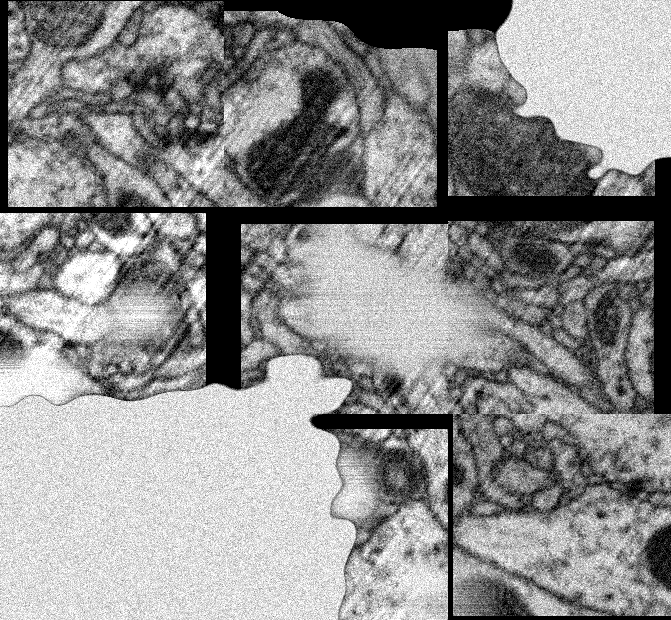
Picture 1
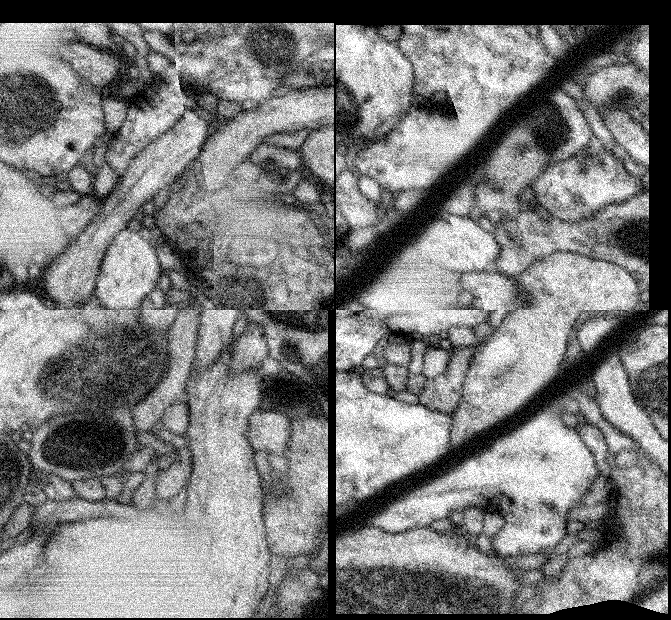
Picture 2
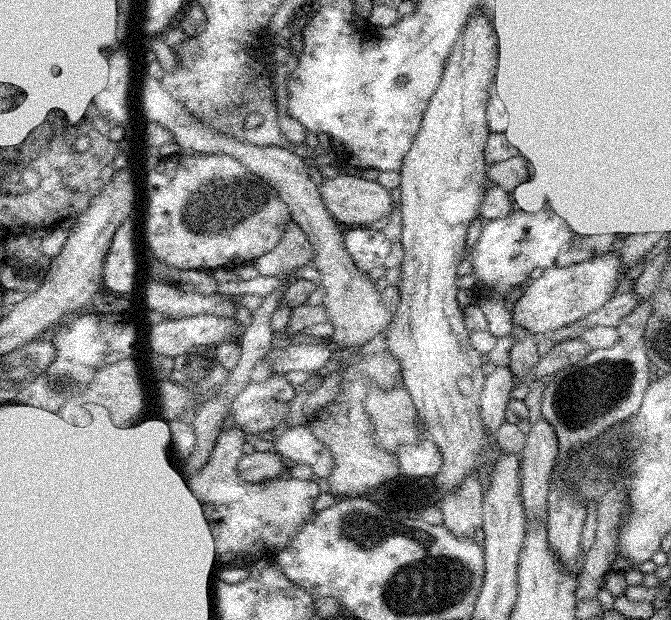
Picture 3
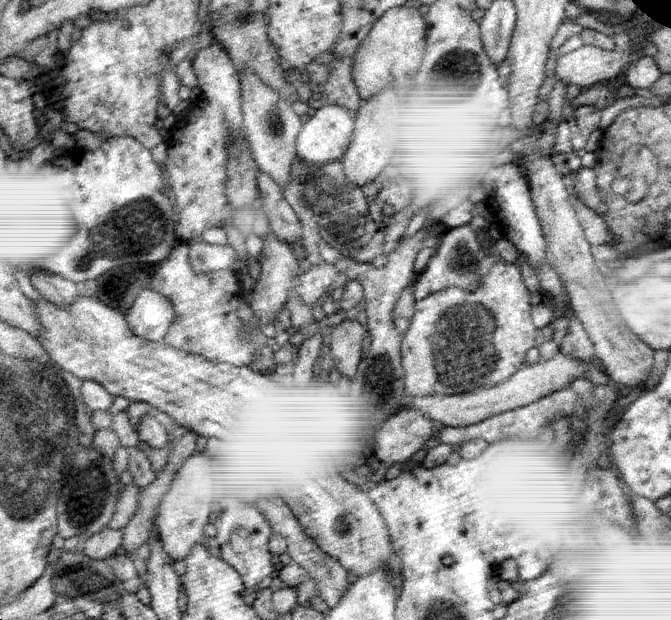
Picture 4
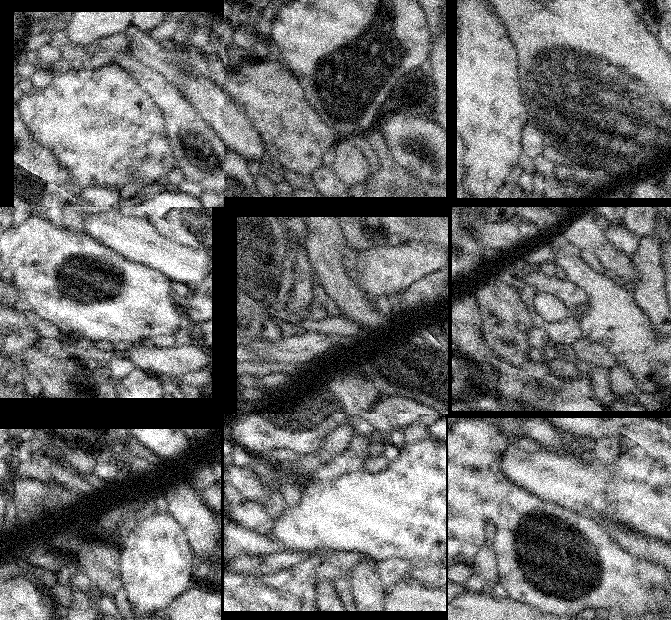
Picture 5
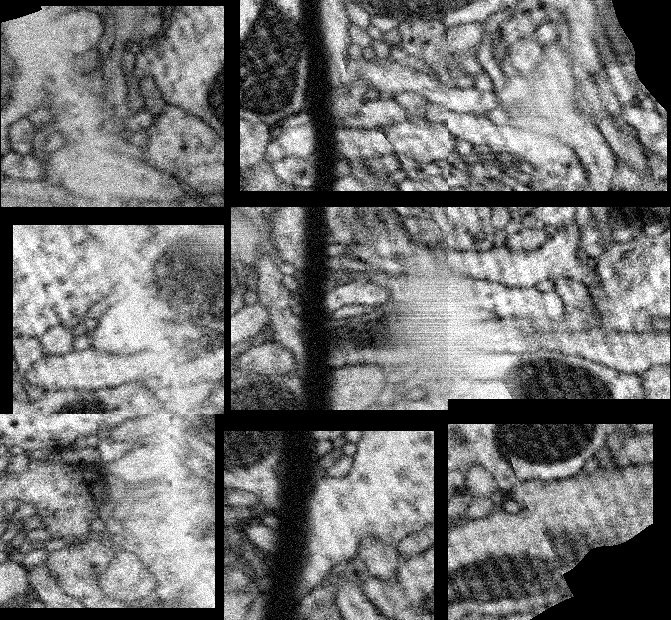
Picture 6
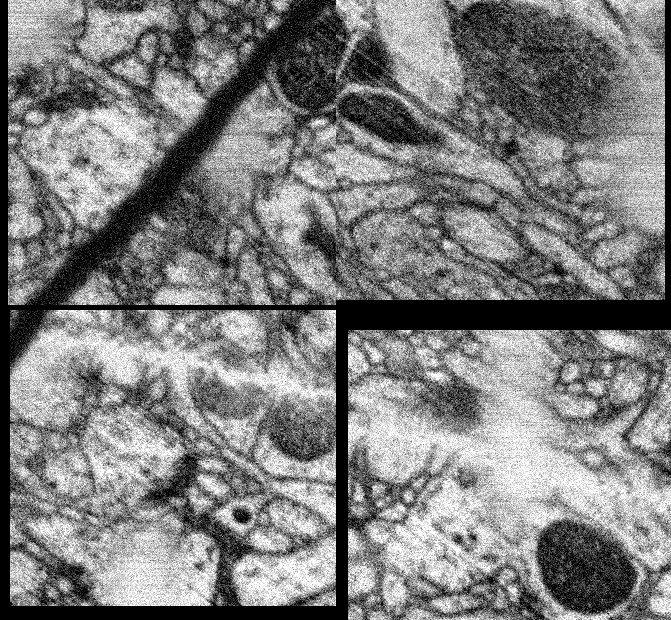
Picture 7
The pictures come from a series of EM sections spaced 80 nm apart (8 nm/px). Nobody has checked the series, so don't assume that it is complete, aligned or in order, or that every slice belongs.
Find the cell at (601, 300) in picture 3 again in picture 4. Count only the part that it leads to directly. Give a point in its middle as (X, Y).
(185, 512)

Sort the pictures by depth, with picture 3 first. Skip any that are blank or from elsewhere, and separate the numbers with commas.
3, 2, 4, 1, 5, 6, 7

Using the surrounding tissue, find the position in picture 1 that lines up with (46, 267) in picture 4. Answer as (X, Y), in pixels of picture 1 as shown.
(364, 102)

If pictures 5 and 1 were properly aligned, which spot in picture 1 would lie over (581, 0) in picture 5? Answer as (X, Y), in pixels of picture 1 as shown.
(484, 40)

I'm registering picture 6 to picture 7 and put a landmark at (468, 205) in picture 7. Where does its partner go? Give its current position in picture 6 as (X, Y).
(385, 118)

